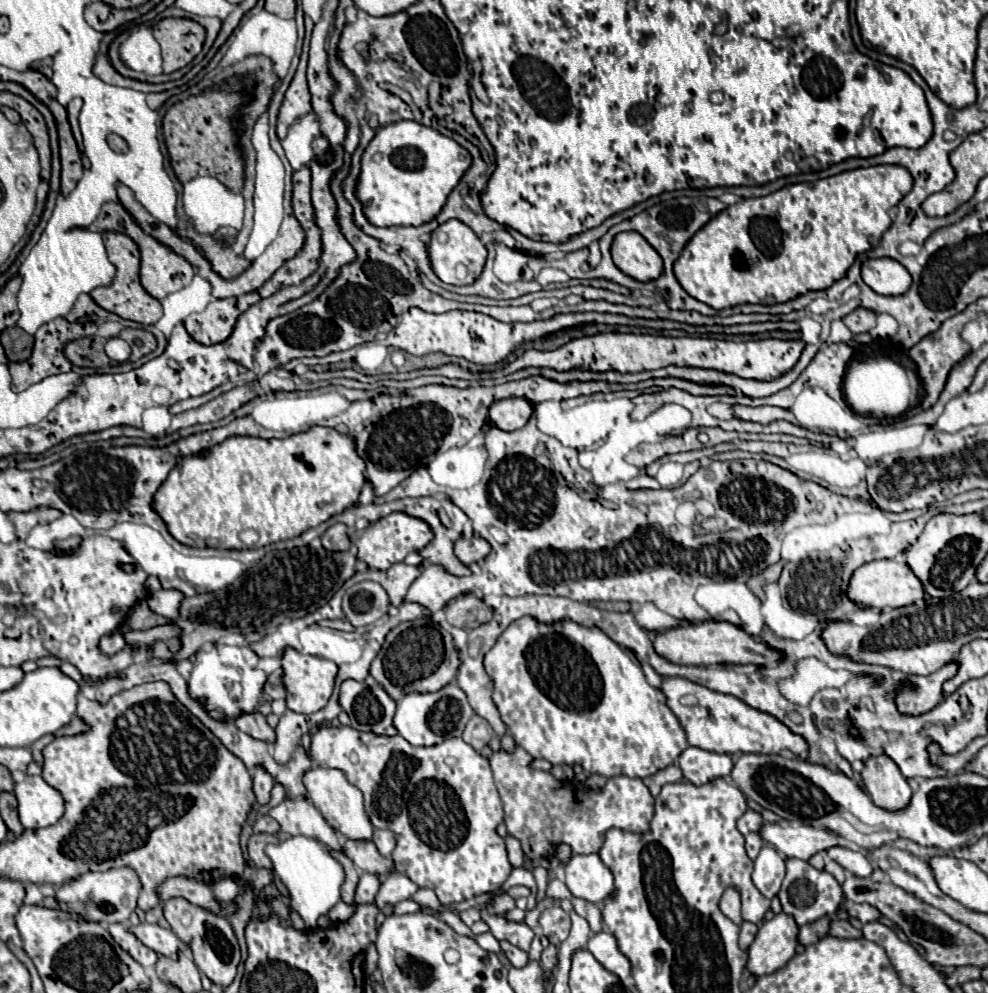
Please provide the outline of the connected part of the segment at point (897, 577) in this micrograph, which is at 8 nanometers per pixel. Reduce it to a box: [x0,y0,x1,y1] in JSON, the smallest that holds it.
[848,560,924,608]

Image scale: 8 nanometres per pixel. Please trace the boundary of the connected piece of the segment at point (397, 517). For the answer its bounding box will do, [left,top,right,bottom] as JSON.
[350,512,432,570]

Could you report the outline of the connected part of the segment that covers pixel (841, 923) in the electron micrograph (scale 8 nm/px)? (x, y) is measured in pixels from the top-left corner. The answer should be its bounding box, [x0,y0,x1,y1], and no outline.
[828,920,862,938]

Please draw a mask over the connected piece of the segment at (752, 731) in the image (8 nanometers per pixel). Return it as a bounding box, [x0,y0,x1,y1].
[662,678,808,756]

